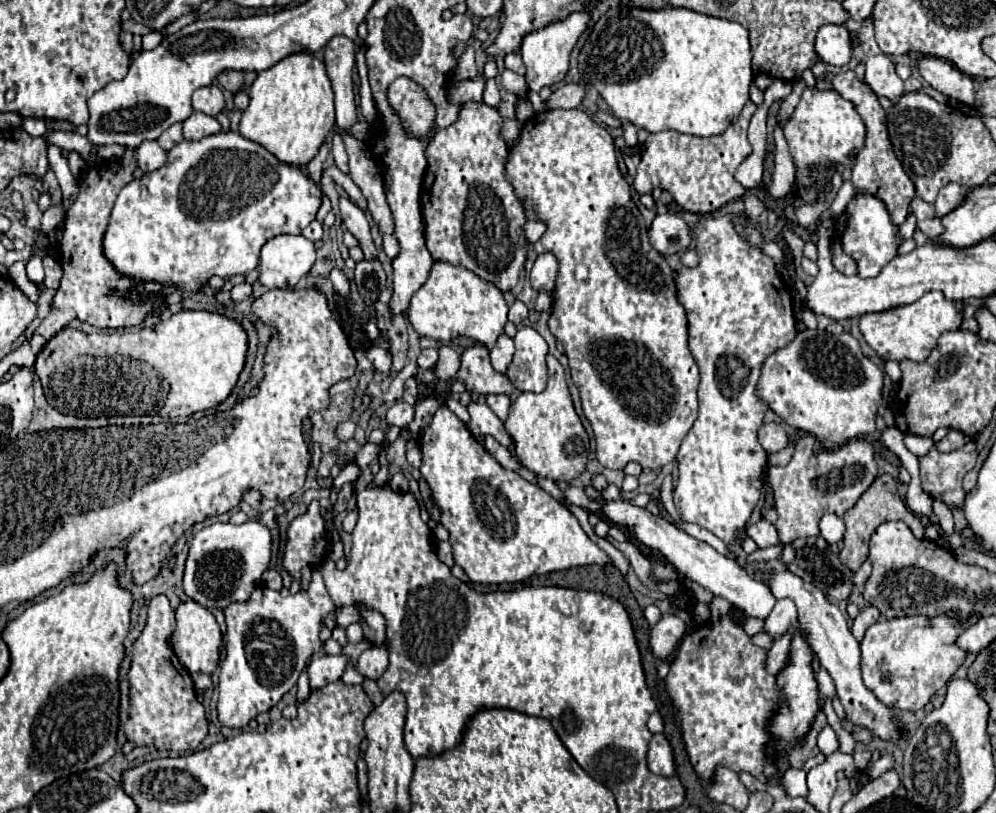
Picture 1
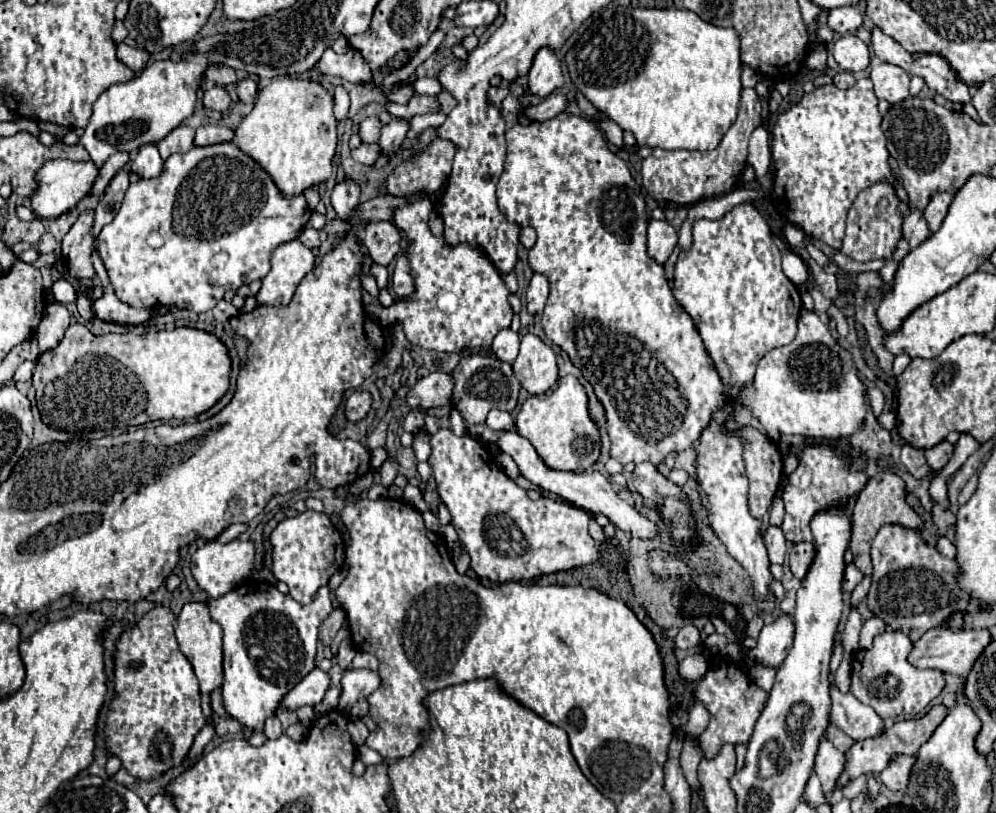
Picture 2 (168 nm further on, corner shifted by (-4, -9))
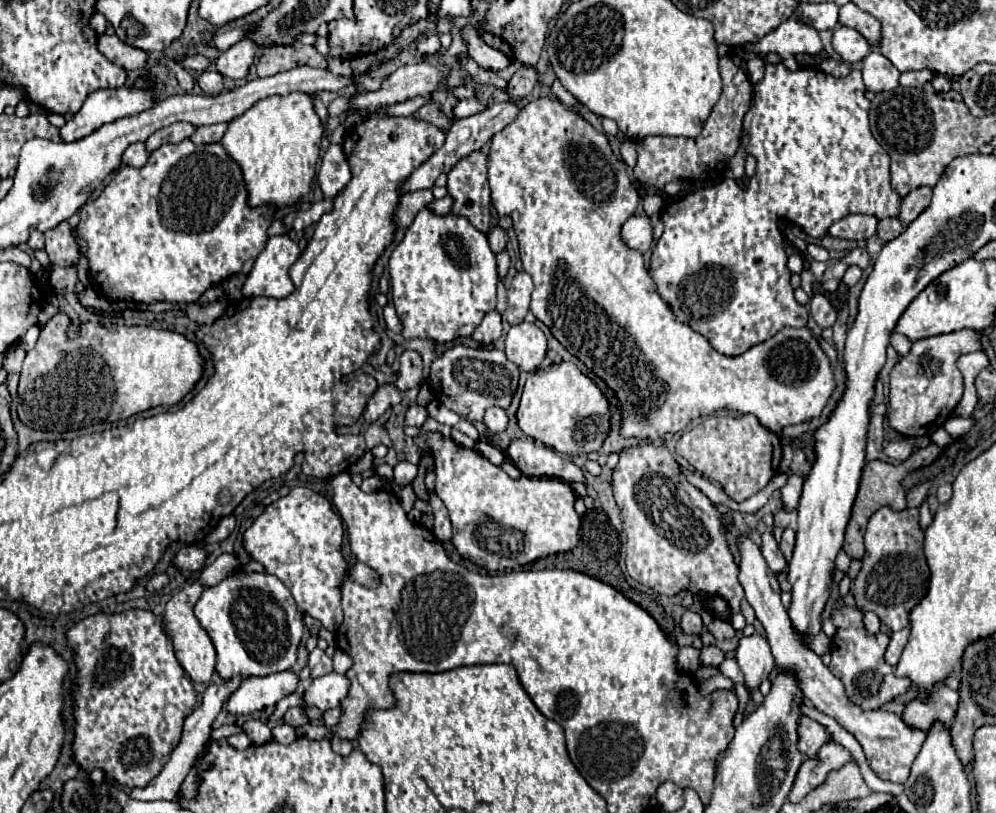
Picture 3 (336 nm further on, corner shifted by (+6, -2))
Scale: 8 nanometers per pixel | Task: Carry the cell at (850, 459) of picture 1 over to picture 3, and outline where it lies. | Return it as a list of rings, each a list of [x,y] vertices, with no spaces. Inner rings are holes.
[[[790,475],[788,477],[788,483],[780,489],[782,501],[784,501],[784,507],[786,509],[796,509],[798,507],[800,493],[802,493],[802,481],[804,481],[802,475]]]

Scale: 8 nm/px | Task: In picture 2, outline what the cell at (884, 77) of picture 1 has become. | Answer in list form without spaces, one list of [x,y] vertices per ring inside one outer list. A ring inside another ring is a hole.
[[[880,62],[878,66],[874,66],[870,70],[870,80],[874,82],[874,92],[880,100],[898,104],[910,96],[910,92],[908,92],[910,76],[894,64]]]

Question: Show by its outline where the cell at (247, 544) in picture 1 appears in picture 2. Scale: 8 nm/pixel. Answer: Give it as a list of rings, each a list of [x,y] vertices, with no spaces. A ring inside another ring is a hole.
[[[210,540],[194,552],[190,568],[196,584],[208,594],[208,598],[220,598],[252,576],[254,560],[256,560],[256,546],[252,540],[232,540],[226,544]]]

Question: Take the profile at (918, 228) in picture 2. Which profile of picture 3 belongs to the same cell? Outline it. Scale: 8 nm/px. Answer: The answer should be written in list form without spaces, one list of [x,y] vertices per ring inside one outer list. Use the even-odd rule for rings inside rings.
[[[892,217],[892,219],[882,219],[880,223],[878,223],[878,239],[880,241],[884,241],[884,243],[888,243],[888,241],[892,241],[894,237],[898,237],[900,233],[904,231],[904,225],[896,219],[896,217]]]

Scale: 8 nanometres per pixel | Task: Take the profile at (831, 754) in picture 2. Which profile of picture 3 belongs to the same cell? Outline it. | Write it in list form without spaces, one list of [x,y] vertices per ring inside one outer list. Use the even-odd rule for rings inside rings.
[[[800,715],[800,723],[798,723],[798,749],[800,749],[800,753],[806,757],[814,757],[824,743],[826,743],[824,727],[818,721],[814,721],[806,715]]]

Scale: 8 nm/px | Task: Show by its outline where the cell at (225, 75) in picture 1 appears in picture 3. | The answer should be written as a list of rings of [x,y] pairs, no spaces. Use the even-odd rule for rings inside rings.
[[[186,55],[186,57],[182,57],[182,67],[186,69],[186,71],[196,71],[196,73],[202,73],[206,67],[208,67],[208,59],[204,57],[204,55]]]

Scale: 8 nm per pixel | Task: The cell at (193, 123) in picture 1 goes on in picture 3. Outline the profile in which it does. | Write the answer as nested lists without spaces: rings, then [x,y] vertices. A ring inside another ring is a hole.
[[[216,123],[216,125],[204,125],[198,127],[196,133],[190,137],[192,143],[200,145],[200,143],[218,143],[222,139],[222,135],[226,133],[228,125],[226,123]]]

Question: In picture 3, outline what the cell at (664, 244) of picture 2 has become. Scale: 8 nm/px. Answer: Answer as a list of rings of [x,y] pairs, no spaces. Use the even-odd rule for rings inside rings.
[[[634,215],[630,217],[624,225],[622,225],[622,233],[620,233],[622,241],[630,247],[636,249],[640,253],[646,253],[652,247],[652,225],[650,219],[646,215]]]

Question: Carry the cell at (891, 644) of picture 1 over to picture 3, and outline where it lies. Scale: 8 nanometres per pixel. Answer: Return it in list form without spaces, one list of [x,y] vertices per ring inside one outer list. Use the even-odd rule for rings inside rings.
[[[836,607],[832,609],[832,623],[836,633],[832,637],[832,661],[830,671],[844,683],[846,695],[852,703],[860,705],[864,711],[878,709],[880,705],[904,695],[910,689],[908,679],[896,679],[894,667],[884,661],[884,651],[888,647],[890,637],[886,633],[868,635],[862,623],[862,611],[852,607]]]

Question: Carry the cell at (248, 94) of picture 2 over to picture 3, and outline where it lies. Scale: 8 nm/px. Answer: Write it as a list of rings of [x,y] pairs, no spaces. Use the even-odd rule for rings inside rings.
[[[240,39],[236,45],[232,45],[228,51],[224,51],[214,61],[216,69],[230,79],[242,79],[248,75],[256,49],[258,47],[256,47],[256,43],[252,43],[252,39]]]

